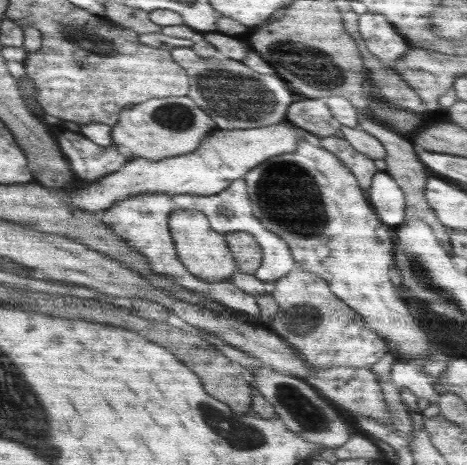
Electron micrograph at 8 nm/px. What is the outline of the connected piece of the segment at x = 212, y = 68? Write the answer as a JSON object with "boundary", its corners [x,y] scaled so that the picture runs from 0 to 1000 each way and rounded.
{"boundary":[[[411,101],[370,103],[366,120],[400,155],[422,163],[422,185],[405,185],[398,202],[478,280],[529,280],[587,269],[612,258],[619,226],[636,211],[593,163],[567,163],[529,146],[507,129],[435,129]]]}

